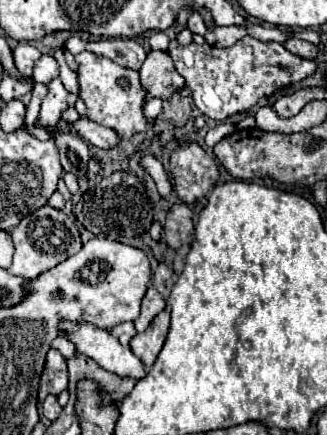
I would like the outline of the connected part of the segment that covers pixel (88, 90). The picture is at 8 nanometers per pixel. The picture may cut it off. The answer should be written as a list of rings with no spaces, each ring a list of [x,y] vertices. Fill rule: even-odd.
[[[88,50],[76,54],[76,62],[78,62],[78,78],[80,78],[80,96],[86,102],[88,118],[92,122],[118,130],[122,138],[132,138],[134,134],[148,132],[154,126],[154,122],[150,122],[144,114],[146,90],[142,88],[140,74],[136,70],[118,66],[110,58],[98,56]]]

